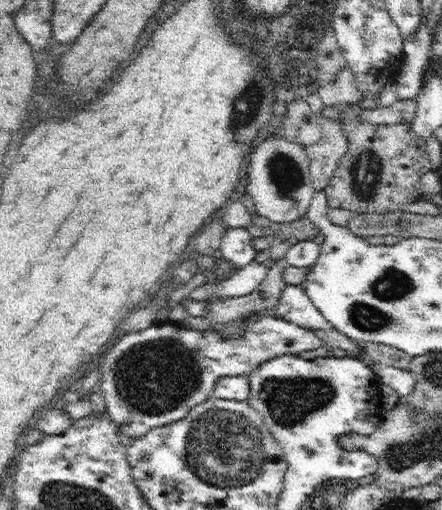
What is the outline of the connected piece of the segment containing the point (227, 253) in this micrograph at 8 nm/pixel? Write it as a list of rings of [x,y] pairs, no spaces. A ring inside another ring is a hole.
[[[230,227],[221,239],[223,258],[236,270],[242,270],[254,259],[257,251],[252,246],[252,235],[244,227]]]

